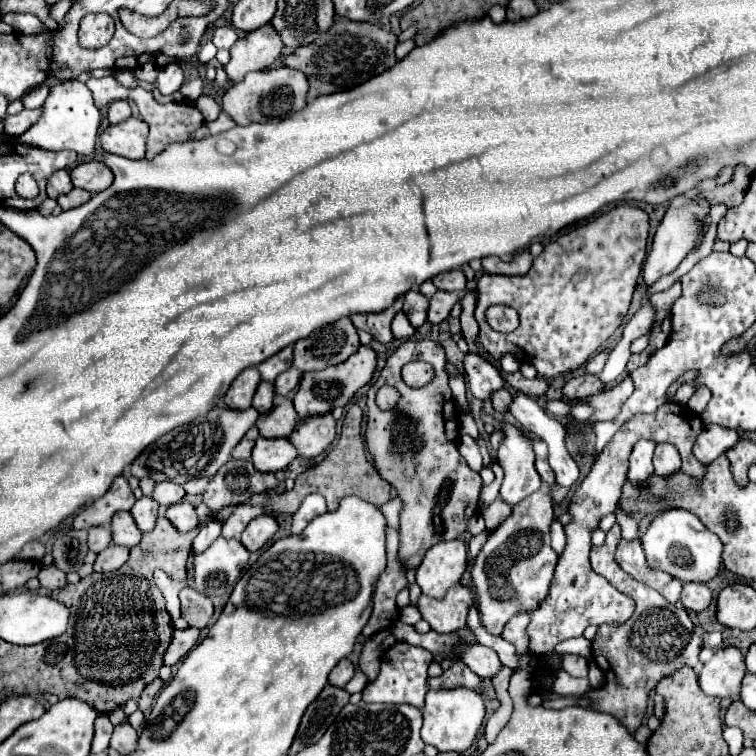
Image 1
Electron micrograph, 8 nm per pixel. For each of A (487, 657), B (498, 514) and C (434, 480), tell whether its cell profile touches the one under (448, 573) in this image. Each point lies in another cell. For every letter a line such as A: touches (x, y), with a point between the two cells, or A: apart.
A: apart
B: apart
C: touches (435, 544)

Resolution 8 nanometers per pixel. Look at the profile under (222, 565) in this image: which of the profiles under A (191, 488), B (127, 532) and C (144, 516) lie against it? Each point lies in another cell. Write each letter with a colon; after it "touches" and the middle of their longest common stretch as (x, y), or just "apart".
A: apart
B: apart
C: apart

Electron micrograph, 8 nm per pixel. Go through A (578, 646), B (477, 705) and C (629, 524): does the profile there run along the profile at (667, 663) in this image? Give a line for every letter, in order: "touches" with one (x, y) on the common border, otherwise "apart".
A: touches (591, 649)
B: apart
C: touches (620, 528)

